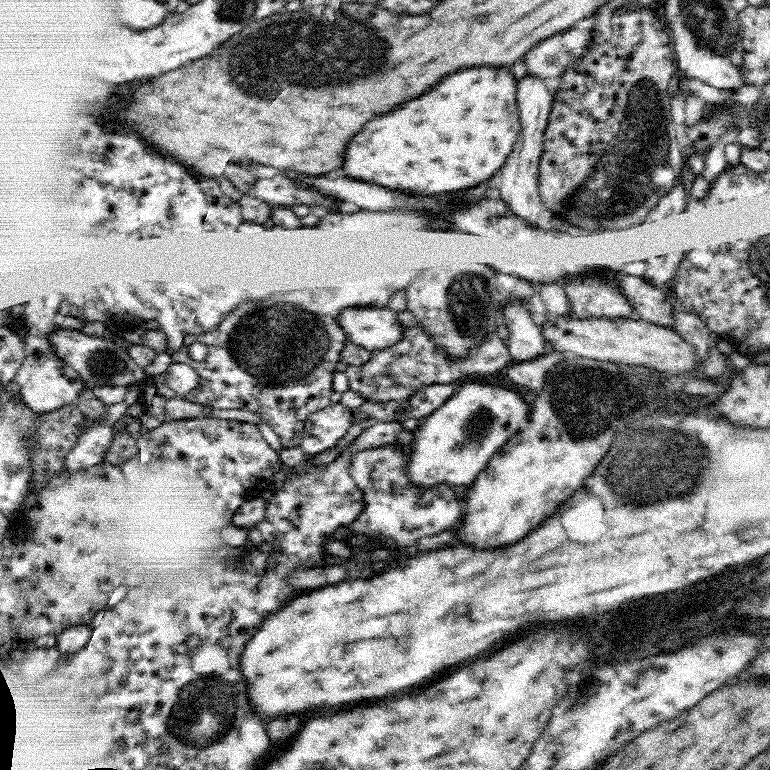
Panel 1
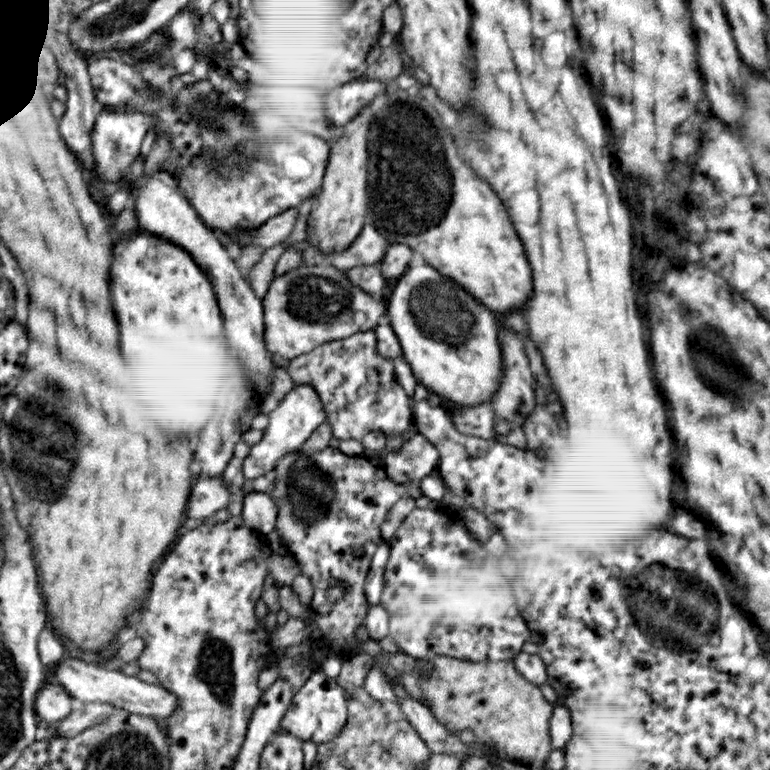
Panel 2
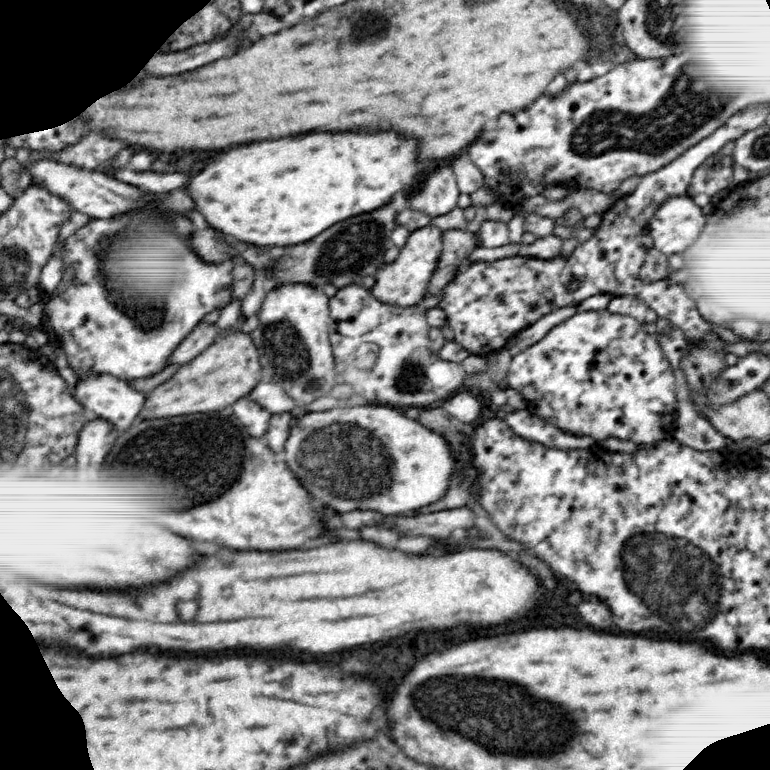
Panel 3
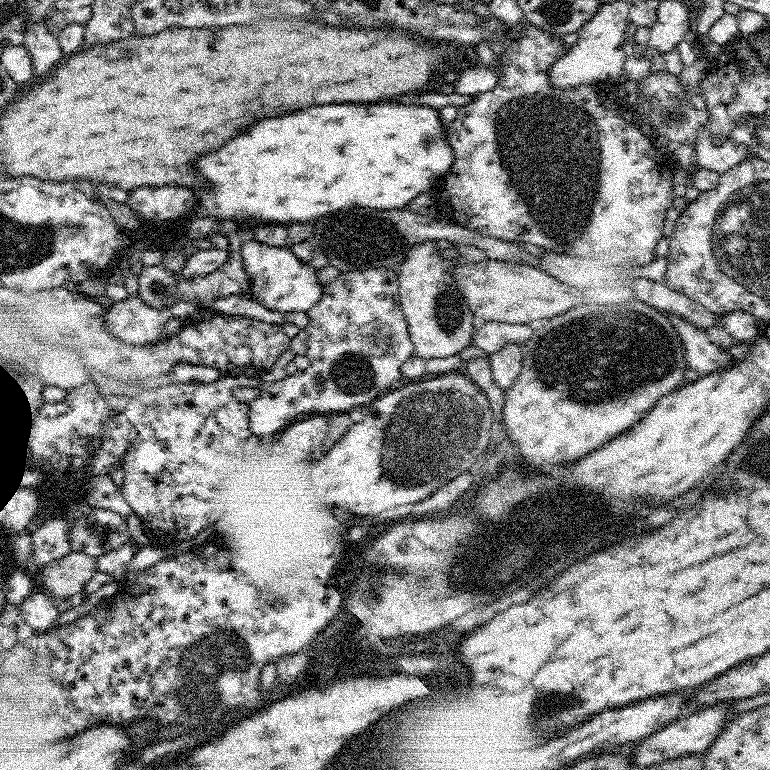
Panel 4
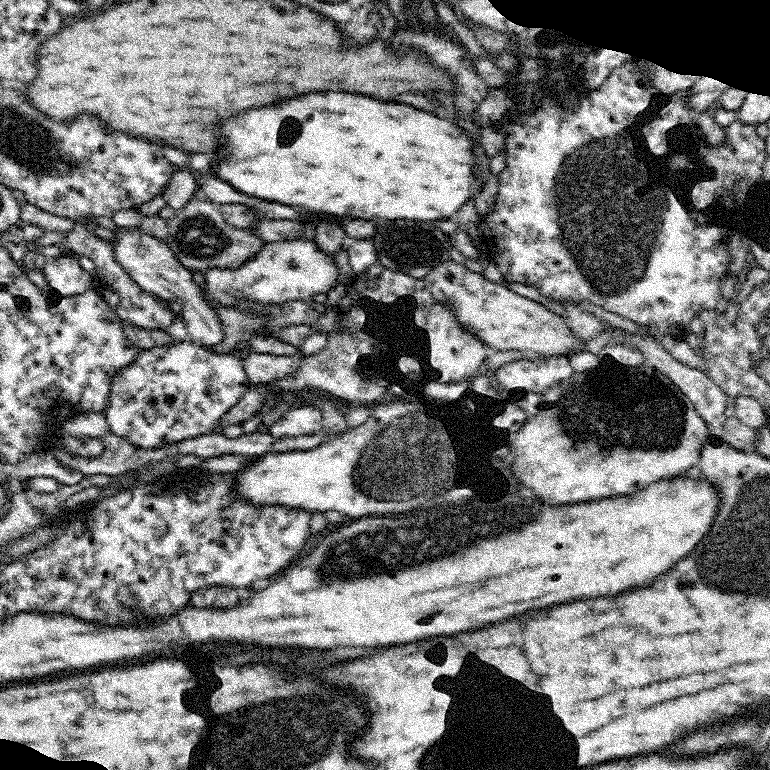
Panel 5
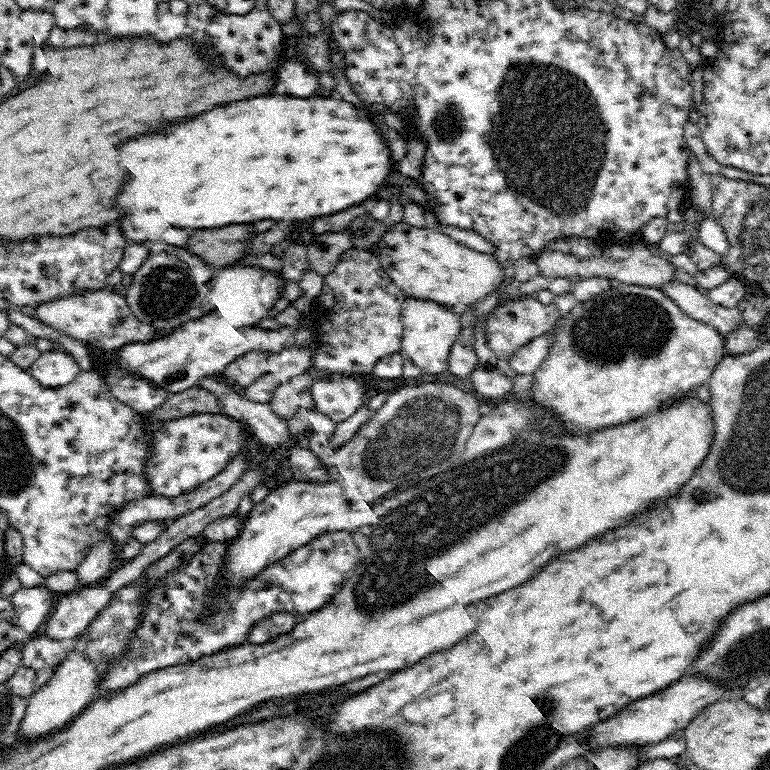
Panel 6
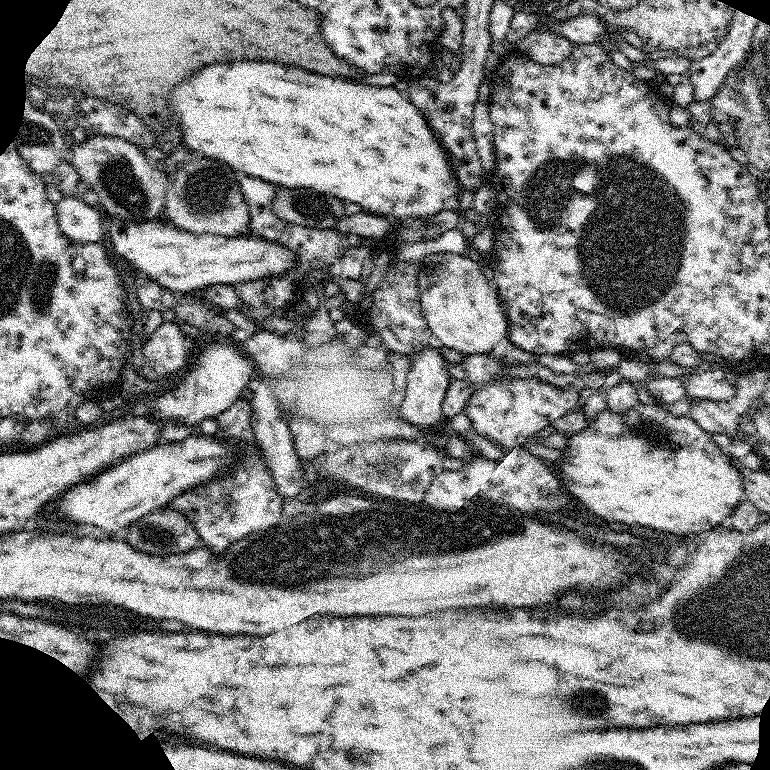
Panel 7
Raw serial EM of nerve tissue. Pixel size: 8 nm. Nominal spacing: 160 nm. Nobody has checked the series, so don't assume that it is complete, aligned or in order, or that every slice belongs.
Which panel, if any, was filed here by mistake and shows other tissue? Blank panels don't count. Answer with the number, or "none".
none

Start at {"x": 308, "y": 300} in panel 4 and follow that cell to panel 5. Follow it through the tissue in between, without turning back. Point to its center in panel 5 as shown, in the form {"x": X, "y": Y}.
{"x": 295, "y": 270}

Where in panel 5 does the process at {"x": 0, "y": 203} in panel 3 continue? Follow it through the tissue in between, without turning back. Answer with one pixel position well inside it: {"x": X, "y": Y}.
{"x": 758, "y": 109}

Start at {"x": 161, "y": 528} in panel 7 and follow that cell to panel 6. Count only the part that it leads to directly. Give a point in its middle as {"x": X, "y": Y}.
{"x": 278, "y": 624}

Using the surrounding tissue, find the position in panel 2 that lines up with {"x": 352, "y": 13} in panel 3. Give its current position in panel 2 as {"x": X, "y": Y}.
{"x": 20, "y": 464}

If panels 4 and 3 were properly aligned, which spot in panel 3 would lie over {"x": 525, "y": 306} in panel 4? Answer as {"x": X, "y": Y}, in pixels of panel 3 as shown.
{"x": 219, "y": 381}

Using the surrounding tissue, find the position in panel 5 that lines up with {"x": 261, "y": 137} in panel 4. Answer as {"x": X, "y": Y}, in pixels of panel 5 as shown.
{"x": 334, "y": 125}

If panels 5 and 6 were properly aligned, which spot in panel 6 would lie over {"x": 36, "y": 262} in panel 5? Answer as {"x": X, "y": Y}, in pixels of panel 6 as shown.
{"x": 24, "y": 363}

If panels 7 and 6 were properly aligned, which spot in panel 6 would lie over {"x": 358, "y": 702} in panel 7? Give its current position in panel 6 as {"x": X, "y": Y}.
{"x": 500, "y": 705}

